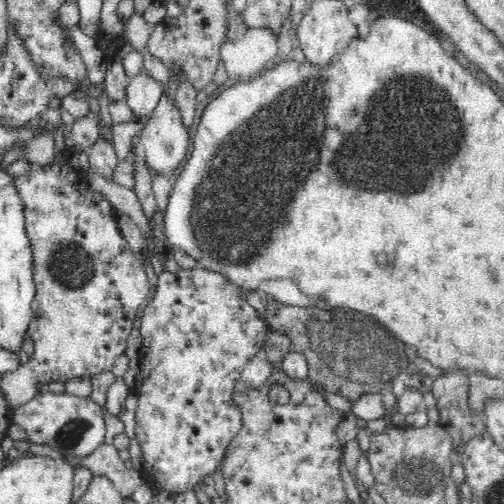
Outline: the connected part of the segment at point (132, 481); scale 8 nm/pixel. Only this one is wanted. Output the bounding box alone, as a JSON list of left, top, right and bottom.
[75,443,143,498]

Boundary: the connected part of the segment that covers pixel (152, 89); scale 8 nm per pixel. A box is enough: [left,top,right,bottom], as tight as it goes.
[125,70,163,117]

